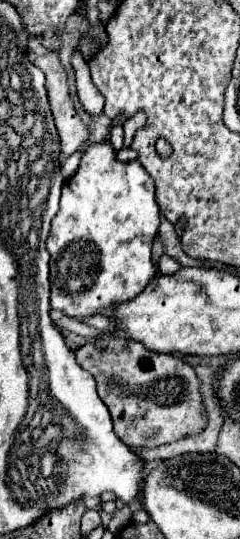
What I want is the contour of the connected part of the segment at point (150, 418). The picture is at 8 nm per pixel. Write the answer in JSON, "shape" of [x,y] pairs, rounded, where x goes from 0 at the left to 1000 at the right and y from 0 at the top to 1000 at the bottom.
{"shape":[[[425,623],[317,653],[325,675],[408,709],[408,735],[450,753],[483,809],[533,831],[650,831],[833,805],[867,776],[842,753],[833,701],[742,660],[617,653],[542,627]]]}

